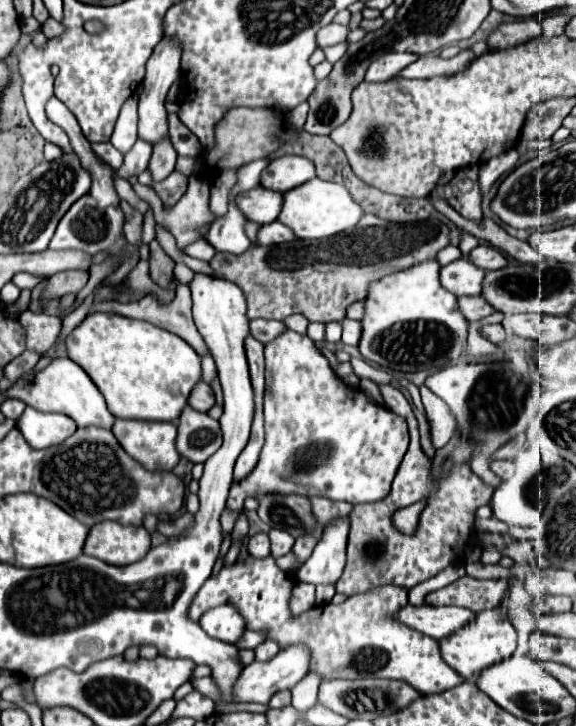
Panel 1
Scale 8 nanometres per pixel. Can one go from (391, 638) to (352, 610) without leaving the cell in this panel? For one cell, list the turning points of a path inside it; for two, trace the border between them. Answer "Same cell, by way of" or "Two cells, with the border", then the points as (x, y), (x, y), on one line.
Same cell, by way of (368, 631)

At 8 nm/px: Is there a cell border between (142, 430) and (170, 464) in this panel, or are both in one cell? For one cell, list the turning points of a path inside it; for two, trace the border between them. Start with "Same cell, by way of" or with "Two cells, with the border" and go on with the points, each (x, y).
Same cell, by way of (156, 447)

